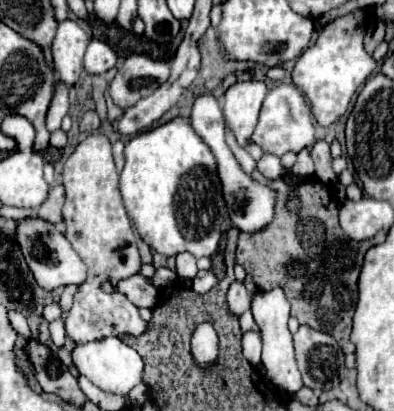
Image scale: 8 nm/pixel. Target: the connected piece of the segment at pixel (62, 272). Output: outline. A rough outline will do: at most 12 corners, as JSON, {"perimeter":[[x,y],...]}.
{"perimeter":[[18,220],[16,240],[40,288],[82,284],[86,266],[58,226]]}

